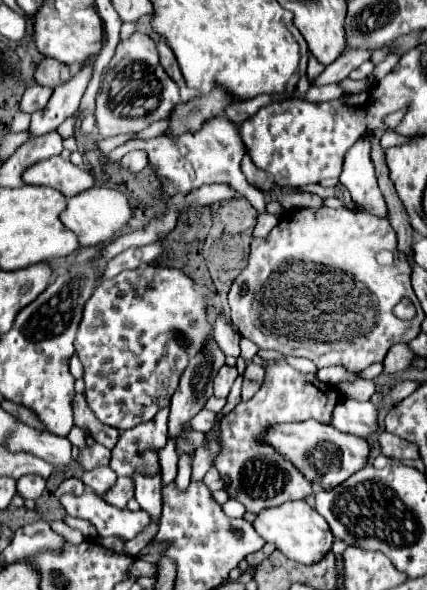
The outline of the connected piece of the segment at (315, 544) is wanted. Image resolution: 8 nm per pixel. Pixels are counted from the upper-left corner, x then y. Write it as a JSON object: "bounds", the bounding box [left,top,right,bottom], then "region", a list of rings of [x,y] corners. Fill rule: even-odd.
{"bounds":[254,500,334,564],"region":[[[294,500],[274,508],[264,508],[256,516],[254,528],[266,542],[276,544],[276,548],[286,558],[300,564],[316,564],[332,548],[334,542],[334,534],[330,532],[326,520],[322,520],[322,516],[318,516],[318,512],[306,500]]]}

